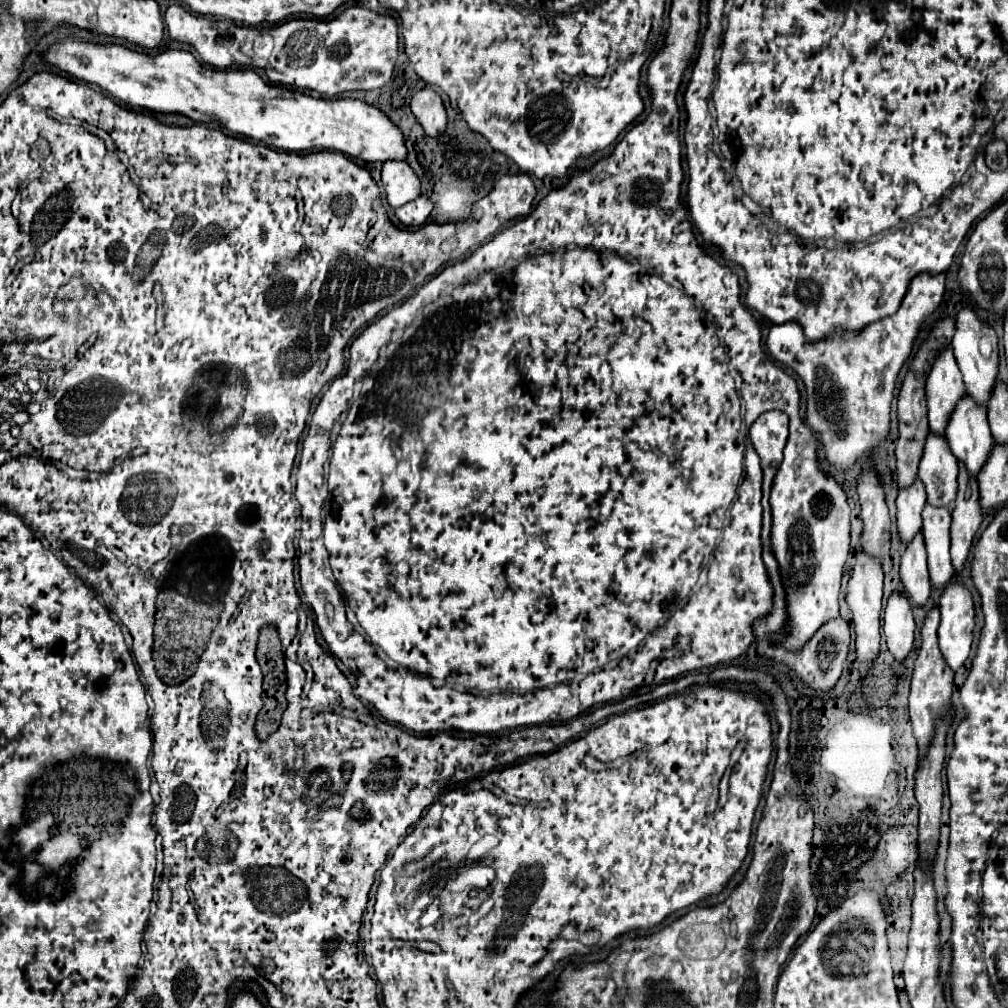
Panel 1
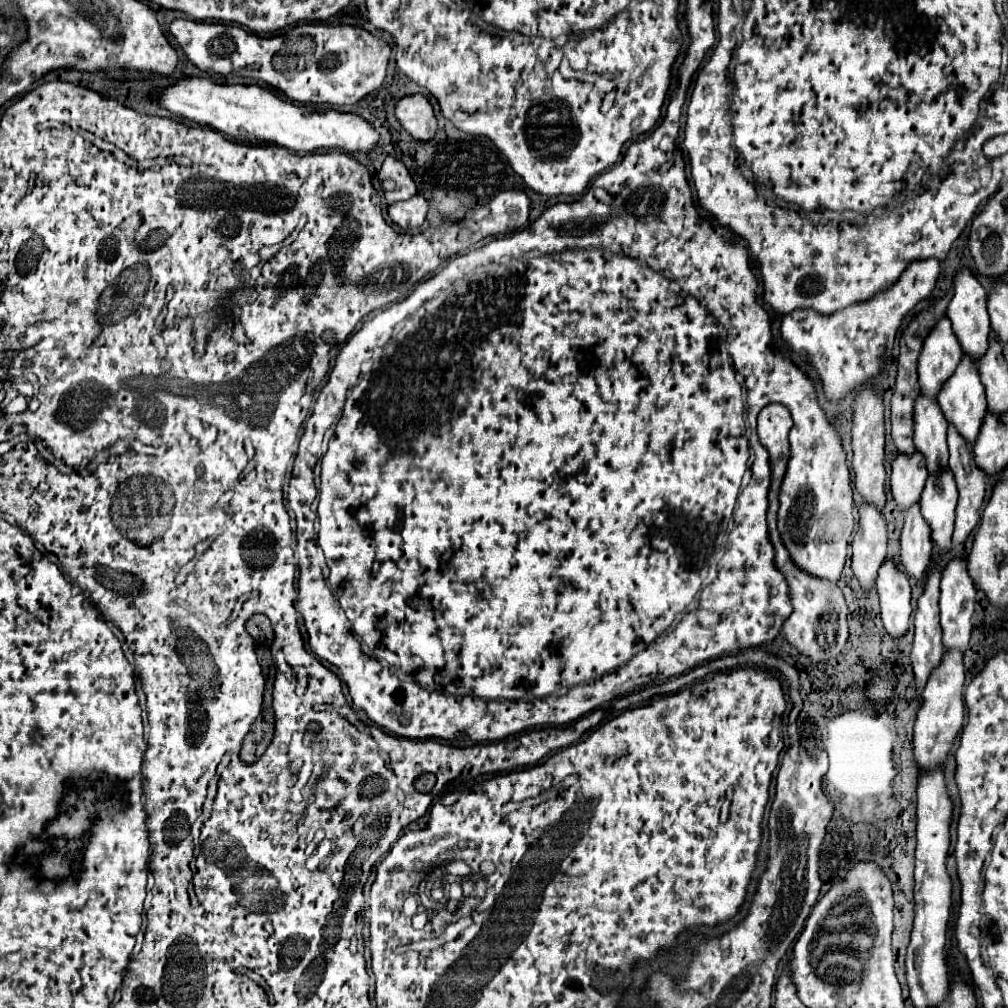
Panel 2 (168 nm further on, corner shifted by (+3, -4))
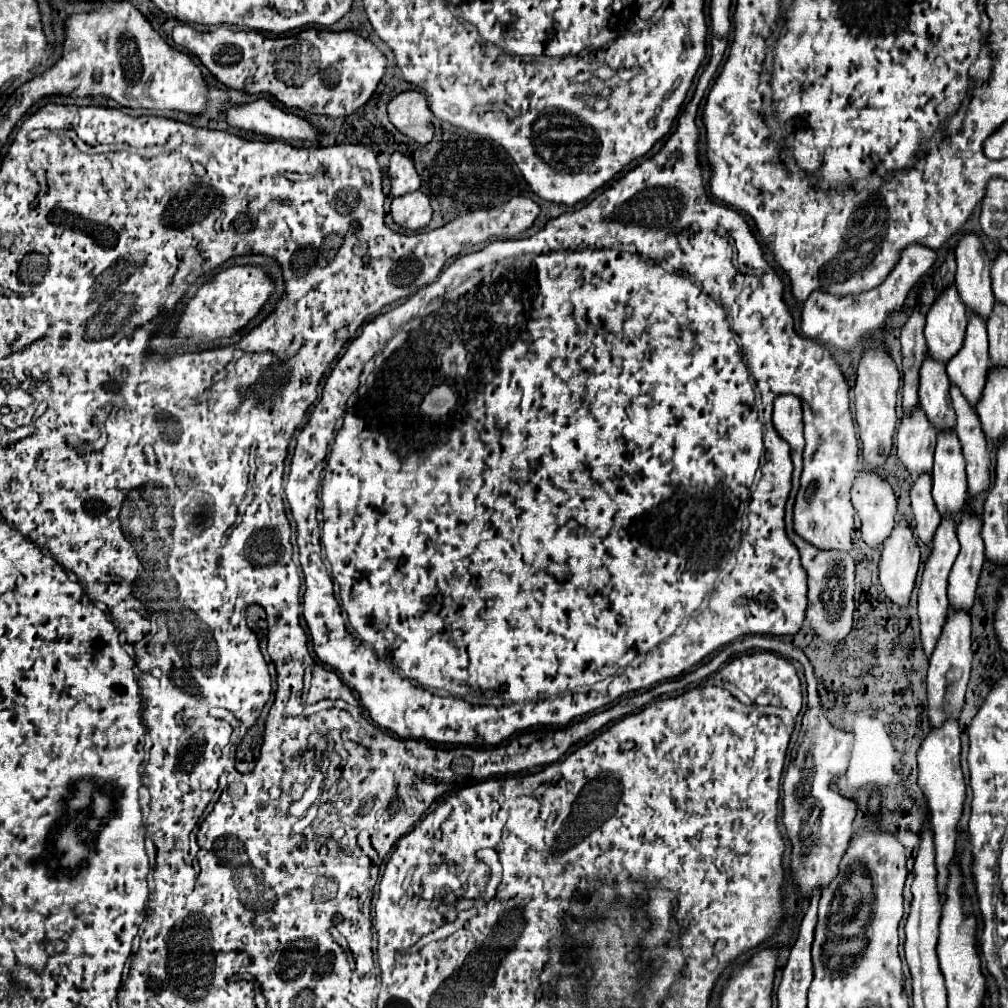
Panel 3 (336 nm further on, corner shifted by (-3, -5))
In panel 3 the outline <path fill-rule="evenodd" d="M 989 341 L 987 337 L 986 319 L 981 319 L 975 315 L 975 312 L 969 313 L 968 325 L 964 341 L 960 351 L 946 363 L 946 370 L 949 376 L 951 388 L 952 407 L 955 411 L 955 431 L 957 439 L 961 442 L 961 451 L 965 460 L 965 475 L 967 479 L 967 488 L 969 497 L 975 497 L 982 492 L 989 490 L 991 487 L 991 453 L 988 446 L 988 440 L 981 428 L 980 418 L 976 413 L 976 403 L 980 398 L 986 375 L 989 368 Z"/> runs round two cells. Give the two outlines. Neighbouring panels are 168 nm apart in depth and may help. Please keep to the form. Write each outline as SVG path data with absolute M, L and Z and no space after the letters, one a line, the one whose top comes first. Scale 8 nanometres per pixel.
M971 312L962 348L946 363L946 370L949 383L960 388L961 395L972 407L976 407L983 392L989 362L986 319Z
M951 386L952 407L955 411L955 431L961 442L965 460L965 475L969 497L975 497L991 487L991 453L988 440L981 428L975 407L961 395L958 387Z

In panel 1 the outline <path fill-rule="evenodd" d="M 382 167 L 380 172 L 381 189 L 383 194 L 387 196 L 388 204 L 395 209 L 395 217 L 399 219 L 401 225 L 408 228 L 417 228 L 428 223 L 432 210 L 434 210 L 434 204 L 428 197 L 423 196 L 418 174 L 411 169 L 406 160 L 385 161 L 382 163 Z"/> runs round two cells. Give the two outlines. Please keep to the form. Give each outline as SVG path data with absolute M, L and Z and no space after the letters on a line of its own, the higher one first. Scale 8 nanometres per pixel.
M390 160L382 163L382 169L380 174L380 182L381 189L383 194L387 197L386 201L393 209L396 207L401 207L401 205L405 205L405 203L409 203L409 201L413 201L417 199L422 194L422 186L419 180L418 174L411 169L409 164L407 164L406 160L404 161L396 161Z
M421 194L417 199L396 207L394 212L402 226L417 228L428 223L432 210L434 210L433 202Z

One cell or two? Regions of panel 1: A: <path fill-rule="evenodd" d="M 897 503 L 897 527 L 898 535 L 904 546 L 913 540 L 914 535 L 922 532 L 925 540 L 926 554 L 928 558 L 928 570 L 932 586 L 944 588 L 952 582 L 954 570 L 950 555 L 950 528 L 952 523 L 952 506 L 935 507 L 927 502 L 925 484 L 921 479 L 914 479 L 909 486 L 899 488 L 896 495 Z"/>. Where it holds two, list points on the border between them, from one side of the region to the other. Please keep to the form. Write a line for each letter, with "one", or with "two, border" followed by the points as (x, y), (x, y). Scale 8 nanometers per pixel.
A: two, border (927, 502), (921, 512), (922, 531)

